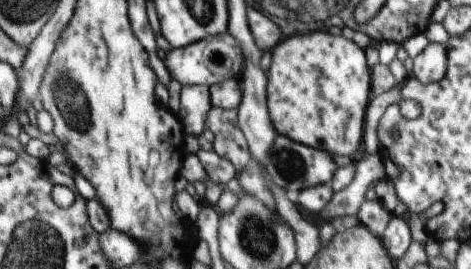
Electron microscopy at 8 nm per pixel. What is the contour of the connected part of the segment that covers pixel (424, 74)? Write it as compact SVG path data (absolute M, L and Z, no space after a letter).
M430 43L414 59L413 77L423 85L441 81L448 68L448 57L445 44Z

